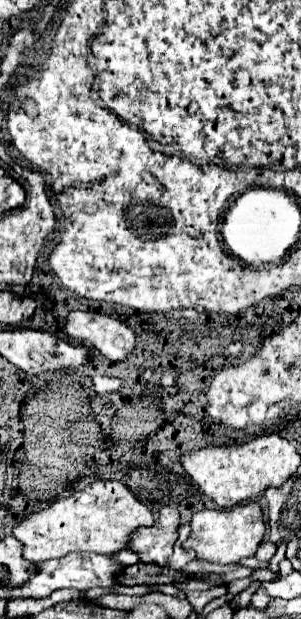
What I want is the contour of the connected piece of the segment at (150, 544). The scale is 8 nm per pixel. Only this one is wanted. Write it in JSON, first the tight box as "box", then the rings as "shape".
{"box":[129,506,179,566],"shape":[[[161,506],[159,520],[151,528],[137,528],[129,548],[139,552],[141,562],[165,566],[167,558],[173,554],[173,544],[177,540],[179,512],[173,506]]]}

